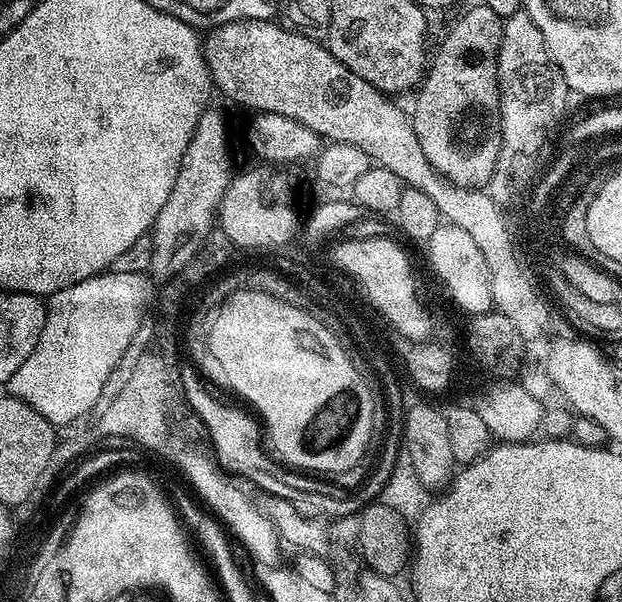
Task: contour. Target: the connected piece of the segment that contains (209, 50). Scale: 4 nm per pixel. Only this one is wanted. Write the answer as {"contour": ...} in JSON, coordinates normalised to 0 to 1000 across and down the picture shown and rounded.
{"contour":[[[378,33],[357,43],[341,45],[328,58],[326,81],[330,85],[330,105],[342,128],[342,141],[350,158],[370,163],[387,176],[407,183],[413,189],[447,189],[461,193],[461,199],[471,199],[487,206],[487,213],[510,224],[511,231],[529,236],[556,236],[571,239],[582,252],[590,252],[595,271],[622,279],[641,292],[641,299],[651,309],[674,312],[674,319],[686,319],[693,332],[699,332],[699,346],[706,346],[711,364],[720,374],[744,379],[764,399],[770,419],[777,419],[777,432],[783,432],[786,447],[786,470],[793,487],[793,507],[805,502],[812,488],[857,488],[850,482],[850,468],[838,462],[838,449],[825,442],[826,427],[833,417],[825,410],[818,397],[818,382],[812,377],[812,362],[797,334],[788,329],[785,321],[772,314],[748,314],[740,309],[727,309],[717,302],[707,289],[698,287],[686,272],[686,262],[680,259],[680,246],[674,246],[674,233],[667,226],[664,198],[637,176],[633,164],[624,156],[614,156],[590,133],[571,126],[555,108],[537,93],[527,75],[518,73],[508,63],[495,63],[477,51],[460,47],[457,42],[444,43],[444,35],[434,33]]]}

